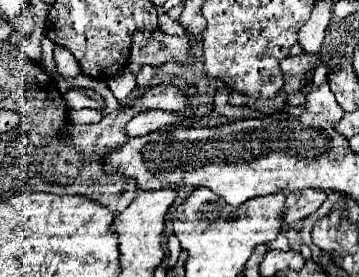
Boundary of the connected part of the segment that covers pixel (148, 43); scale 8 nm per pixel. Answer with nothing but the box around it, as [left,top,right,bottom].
[129,29,189,73]

